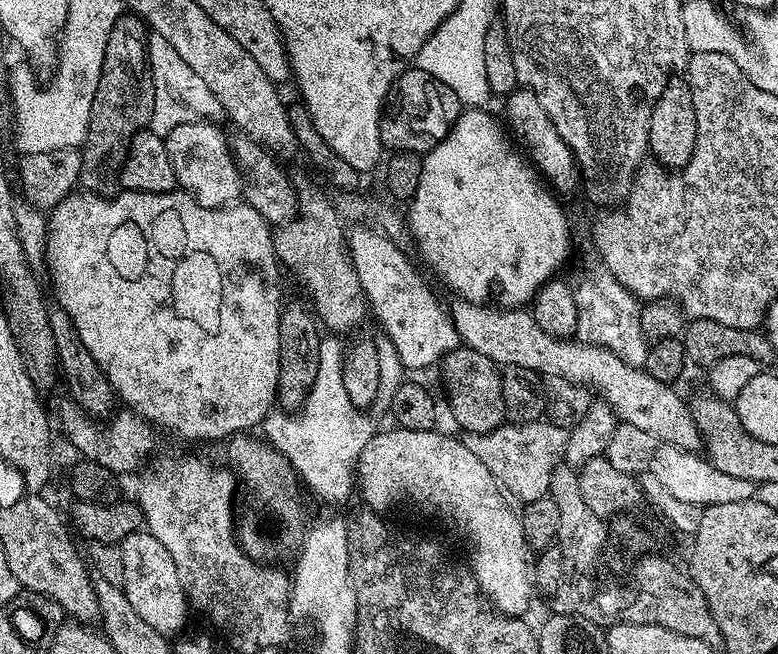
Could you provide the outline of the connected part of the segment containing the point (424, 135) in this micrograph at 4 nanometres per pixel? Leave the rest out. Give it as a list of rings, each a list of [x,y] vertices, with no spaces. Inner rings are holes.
[[[410,66],[392,84],[388,98],[384,101],[384,112],[380,115],[380,142],[385,149],[393,153],[415,152],[423,154],[432,151],[435,144],[440,144],[448,136],[452,123],[460,116],[462,105],[458,94],[430,78],[426,70]]]

